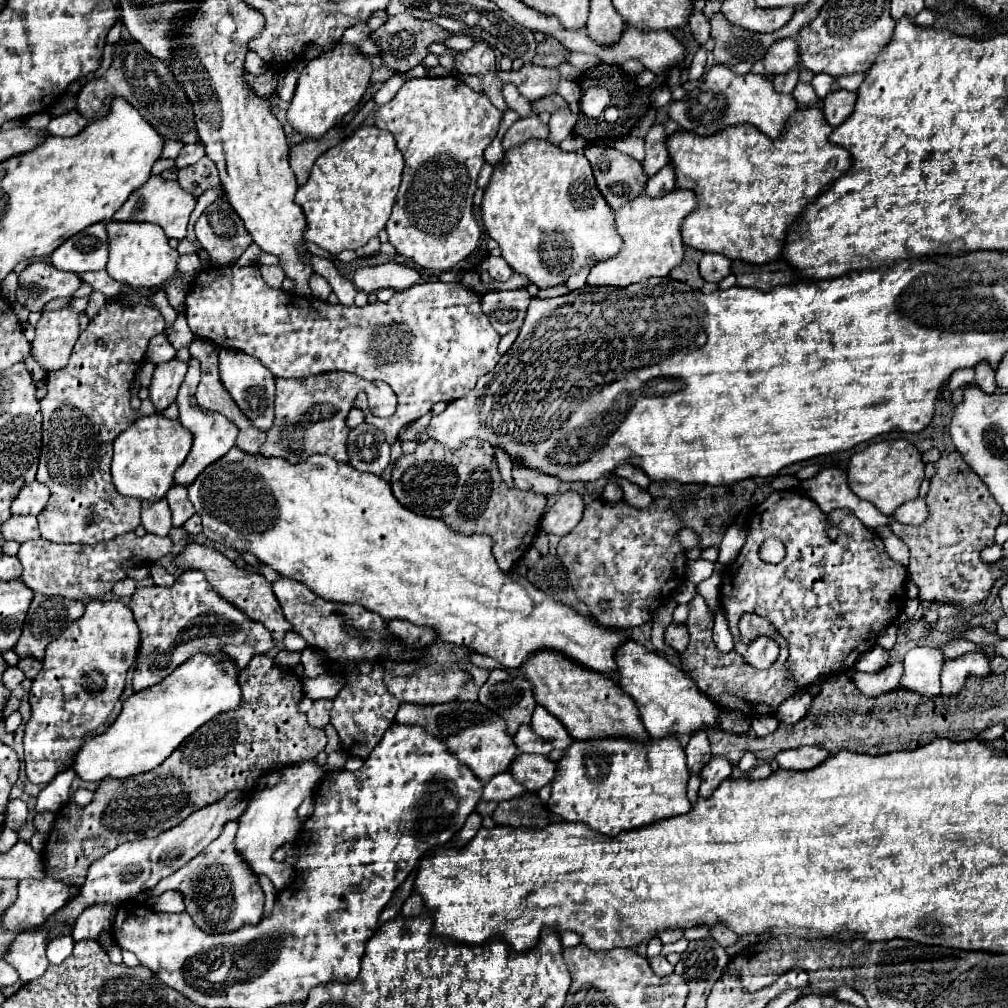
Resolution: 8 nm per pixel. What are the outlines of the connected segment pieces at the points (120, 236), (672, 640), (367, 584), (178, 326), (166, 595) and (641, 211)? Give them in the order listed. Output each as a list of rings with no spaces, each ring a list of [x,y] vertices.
[[[109,220],[105,224],[107,236],[109,236],[109,262],[107,272],[117,282],[141,288],[141,286],[163,286],[169,298],[169,304],[177,310],[185,304],[187,296],[187,284],[185,282],[171,282],[165,284],[175,276],[175,262],[179,258],[177,250],[173,250],[167,244],[167,236],[163,234],[161,226],[155,226],[151,222],[115,222]]]
[[[669,624],[667,626],[667,630],[665,630],[665,644],[667,646],[675,648],[681,654],[681,652],[685,652],[687,642],[689,642],[687,626],[675,626],[675,624]]]
[[[237,446],[231,448],[223,458],[219,458],[217,462],[209,464],[197,478],[193,484],[187,486],[189,490],[189,500],[195,506],[195,512],[203,518],[203,534],[213,540],[219,542],[227,548],[233,548],[237,552],[249,552],[253,554],[257,560],[261,560],[265,566],[271,566],[273,570],[277,570],[281,576],[293,578],[301,584],[305,584],[307,588],[315,590],[315,594],[319,594],[325,600],[335,600],[335,602],[347,602],[347,604],[361,604],[371,612],[377,612],[379,616],[389,620],[395,618],[403,618],[409,620],[413,624],[419,626],[431,626],[439,632],[439,636],[443,638],[443,642],[451,642],[451,644],[463,644],[479,654],[487,654],[491,658],[495,658],[499,664],[507,666],[507,668],[517,668],[521,666],[521,662],[527,660],[529,654],[533,654],[537,648],[559,648],[561,654],[567,654],[571,660],[577,660],[579,664],[597,670],[601,674],[611,674],[615,668],[615,660],[613,654],[617,650],[617,646],[627,640],[625,634],[617,632],[615,628],[607,628],[607,626],[599,626],[593,620],[583,618],[581,614],[577,614],[575,610],[571,610],[565,604],[557,604],[555,600],[547,598],[539,588],[535,588],[533,584],[529,584],[525,578],[513,576],[513,574],[503,574],[503,570],[499,570],[493,554],[491,554],[491,538],[487,536],[461,536],[455,534],[453,530],[447,530],[443,520],[435,520],[435,518],[427,518],[427,516],[419,516],[407,508],[403,508],[393,492],[389,482],[385,482],[381,476],[375,474],[367,474],[367,472],[359,472],[353,470],[349,464],[343,462],[335,462],[333,458],[325,456],[325,454],[313,454],[311,458],[305,458],[303,462],[291,464],[285,458],[265,458],[259,454],[245,454],[243,450],[239,450]]]
[[[179,314],[179,316],[177,316],[177,320],[175,320],[175,324],[169,328],[167,336],[169,336],[169,342],[173,344],[173,348],[175,348],[175,350],[189,348],[189,346],[191,346],[191,342],[195,340],[195,336],[189,332],[189,326],[187,326],[187,320],[185,320],[185,316],[183,316],[183,314]]]
[[[189,570],[181,574],[173,588],[145,586],[137,590],[131,598],[131,610],[141,630],[139,654],[159,656],[159,662],[137,664],[133,674],[135,692],[159,684],[183,660],[191,658],[199,650],[207,650],[209,654],[223,652],[231,660],[235,660],[237,666],[245,668],[255,654],[267,654],[275,646],[275,640],[271,638],[265,626],[255,624],[245,614],[241,614],[235,606],[229,606],[227,600],[219,598],[211,590],[203,574],[199,574],[197,570]]]
[[[675,188],[659,198],[641,194],[633,202],[627,202],[627,206],[615,212],[617,230],[625,246],[615,258],[609,258],[607,262],[599,262],[597,266],[593,266],[587,276],[587,284],[629,286],[635,282],[645,282],[651,276],[659,276],[659,278],[667,276],[685,258],[681,224],[695,210],[695,206],[697,206],[697,194],[693,190],[683,190],[683,188]]]

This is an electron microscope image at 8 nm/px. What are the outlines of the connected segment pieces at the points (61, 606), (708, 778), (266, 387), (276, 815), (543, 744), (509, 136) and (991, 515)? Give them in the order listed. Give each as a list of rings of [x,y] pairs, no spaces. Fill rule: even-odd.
[[[35,596],[33,602],[31,602],[31,608],[27,612],[27,618],[25,618],[23,634],[21,634],[19,642],[15,644],[15,652],[21,658],[31,656],[31,658],[43,660],[47,644],[51,640],[55,640],[71,622],[75,622],[77,618],[81,618],[83,610],[85,610],[85,604],[77,602],[77,600],[67,600],[63,596]]]
[[[713,756],[701,770],[701,788],[699,788],[699,796],[709,796],[721,780],[725,780],[731,774],[731,762],[727,762],[727,758],[723,756]]]
[[[221,348],[219,352],[219,370],[221,370],[221,382],[231,394],[231,398],[237,402],[241,412],[253,422],[255,428],[267,432],[271,430],[275,422],[275,376],[253,356],[233,350],[233,348]]]
[[[315,760],[299,762],[299,766],[287,766],[281,772],[283,772],[283,780],[277,786],[257,790],[249,798],[249,804],[247,804],[245,812],[241,814],[241,818],[239,818],[239,830],[237,830],[237,836],[235,836],[237,854],[249,866],[249,870],[257,878],[261,878],[261,876],[268,877],[278,892],[291,884],[291,878],[295,874],[293,874],[293,868],[275,862],[273,852],[281,844],[295,840],[297,832],[301,830],[301,822],[297,818],[297,808],[307,796],[311,796],[315,792],[317,784],[323,778],[323,770],[315,764]]]
[[[521,724],[521,726],[519,726],[517,734],[513,736],[513,742],[515,742],[517,750],[519,750],[519,752],[525,752],[525,754],[543,754],[543,756],[547,756],[547,754],[553,750],[551,744],[549,744],[547,740],[539,738],[539,736],[531,730],[529,724]]]
[[[531,116],[531,118],[521,118],[517,120],[509,130],[507,134],[503,136],[503,148],[505,152],[527,142],[529,138],[547,138],[547,126],[537,118],[537,116]]]
[[[943,452],[943,458],[937,462],[937,474],[931,478],[927,504],[931,504],[931,512],[921,526],[905,526],[899,522],[895,522],[891,526],[893,534],[909,546],[911,582],[915,582],[919,586],[919,598],[921,600],[943,600],[943,602],[953,600],[953,602],[961,602],[965,606],[973,606],[973,604],[985,600],[993,582],[1005,574],[1005,570],[991,570],[979,558],[979,552],[985,546],[993,544],[995,528],[999,526],[1001,510],[999,510],[995,498],[991,498],[987,486],[983,486],[981,478],[963,462],[963,458],[959,458],[957,452],[951,452],[951,454]]]

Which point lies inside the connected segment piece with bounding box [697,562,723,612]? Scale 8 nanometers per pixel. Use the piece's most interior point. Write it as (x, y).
(709, 589)

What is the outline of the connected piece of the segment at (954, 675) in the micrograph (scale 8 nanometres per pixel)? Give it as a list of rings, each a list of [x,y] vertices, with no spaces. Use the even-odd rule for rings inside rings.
[[[967,652],[955,660],[945,660],[941,672],[941,694],[955,696],[963,690],[971,676],[983,678],[991,674],[991,658],[985,652]]]

